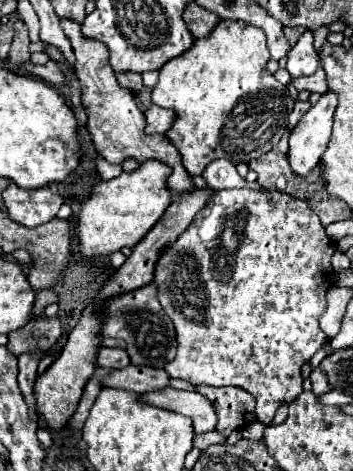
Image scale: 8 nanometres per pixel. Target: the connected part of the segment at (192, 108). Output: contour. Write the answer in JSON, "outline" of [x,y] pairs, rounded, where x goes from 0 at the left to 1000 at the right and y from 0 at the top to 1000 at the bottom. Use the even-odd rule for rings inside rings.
{"outline":[[[629,42],[595,81],[561,81],[527,115],[487,123],[470,132],[470,140],[459,140],[453,170],[431,191],[431,221],[493,234],[499,251],[487,272],[470,280],[470,293],[510,323],[516,348],[538,374],[567,374],[601,340],[640,335],[652,344],[708,344],[765,323],[788,306],[805,272],[816,268],[833,212],[822,208],[816,187],[759,157],[759,127],[765,110],[754,102],[754,76],[742,64],[697,55],[691,47]]]}

